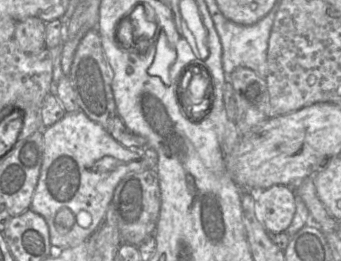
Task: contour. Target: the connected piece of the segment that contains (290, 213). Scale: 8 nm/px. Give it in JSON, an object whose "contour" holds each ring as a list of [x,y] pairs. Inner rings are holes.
{"contour":[[[273,185],[258,193],[255,211],[267,232],[285,232],[296,212],[296,193],[291,186]]]}

